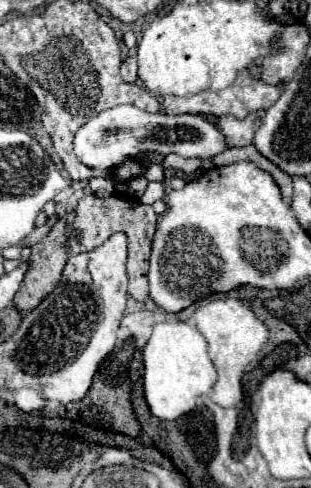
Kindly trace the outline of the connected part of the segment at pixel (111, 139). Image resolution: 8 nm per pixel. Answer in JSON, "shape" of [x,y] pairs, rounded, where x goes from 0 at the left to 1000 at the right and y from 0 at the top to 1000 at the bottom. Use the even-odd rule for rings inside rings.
{"shape":[[[434,215],[357,219],[286,244],[241,273],[235,301],[248,326],[299,346],[357,346],[473,309],[524,318],[569,314],[582,322],[640,322],[653,326],[653,346],[678,346],[685,338],[672,326],[730,305],[723,281],[704,273],[704,264],[646,236],[550,240],[537,232],[473,232]]]}

